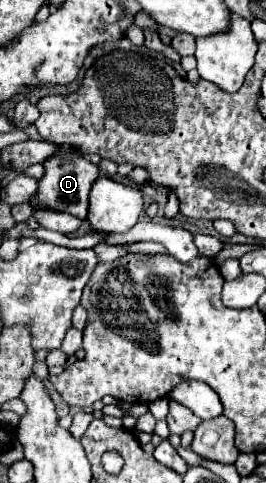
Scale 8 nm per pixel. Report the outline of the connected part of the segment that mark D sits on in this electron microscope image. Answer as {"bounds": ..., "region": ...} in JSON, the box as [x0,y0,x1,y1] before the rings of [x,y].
{"bounds":[31,147,99,219],"region":[[[63,147],[61,157],[47,159],[43,165],[45,165],[45,177],[39,181],[39,189],[33,195],[31,205],[45,203],[55,211],[69,211],[71,215],[85,219],[89,209],[89,191],[99,177],[99,167],[93,165],[89,159],[83,159],[81,155],[71,155],[69,147]]]}

